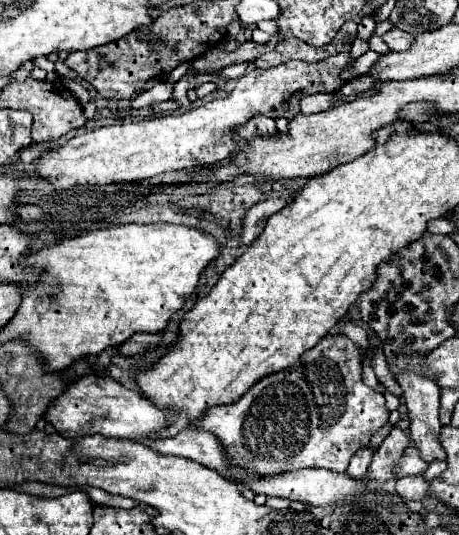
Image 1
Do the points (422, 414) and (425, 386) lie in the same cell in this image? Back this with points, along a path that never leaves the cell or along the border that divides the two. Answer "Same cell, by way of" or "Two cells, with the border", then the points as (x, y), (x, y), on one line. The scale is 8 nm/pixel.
Same cell, by way of (433, 398)

